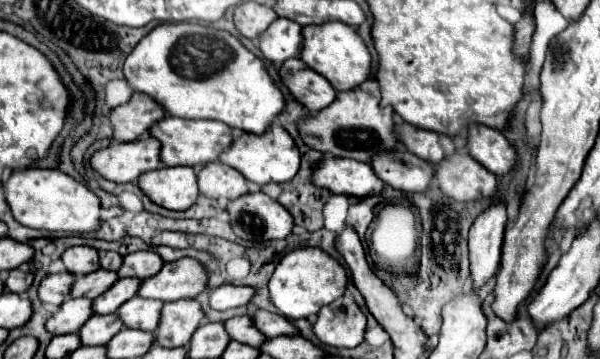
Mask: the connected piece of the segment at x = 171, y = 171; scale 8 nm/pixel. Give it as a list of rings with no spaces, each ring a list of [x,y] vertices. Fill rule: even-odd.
[[[161,166],[139,178],[139,188],[167,210],[187,210],[199,196],[197,172],[187,166]]]

